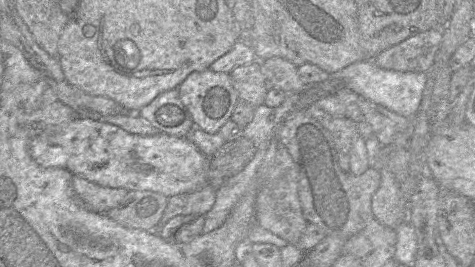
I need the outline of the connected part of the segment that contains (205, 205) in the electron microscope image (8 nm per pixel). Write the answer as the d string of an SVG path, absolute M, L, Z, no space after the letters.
M208 184L194 192L169 197L157 232L173 217L192 214L205 215L215 203L216 192L217 188Z

